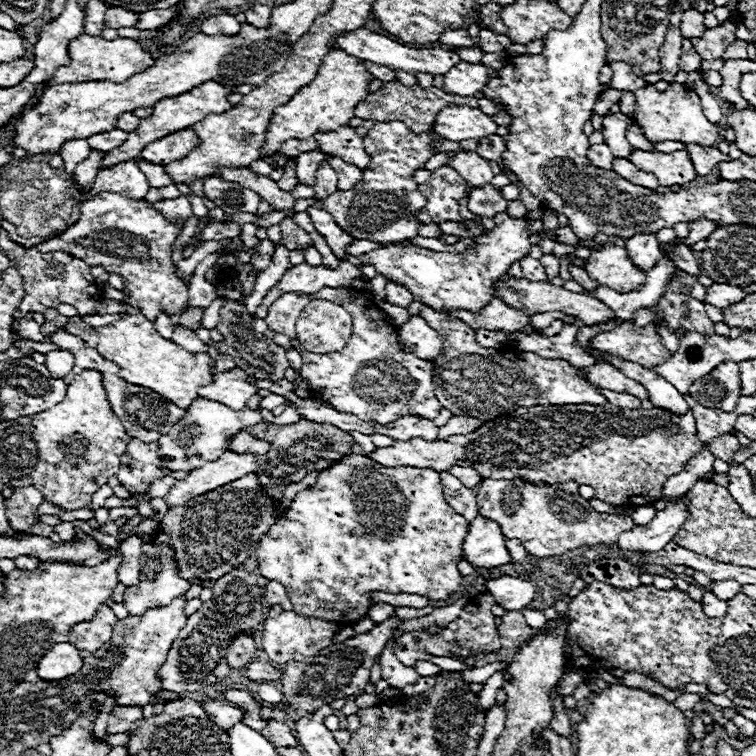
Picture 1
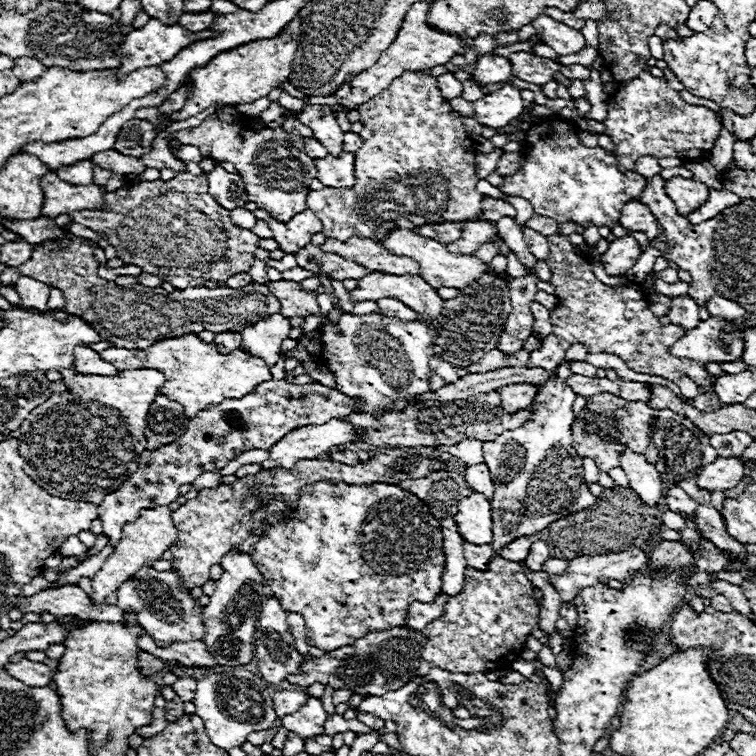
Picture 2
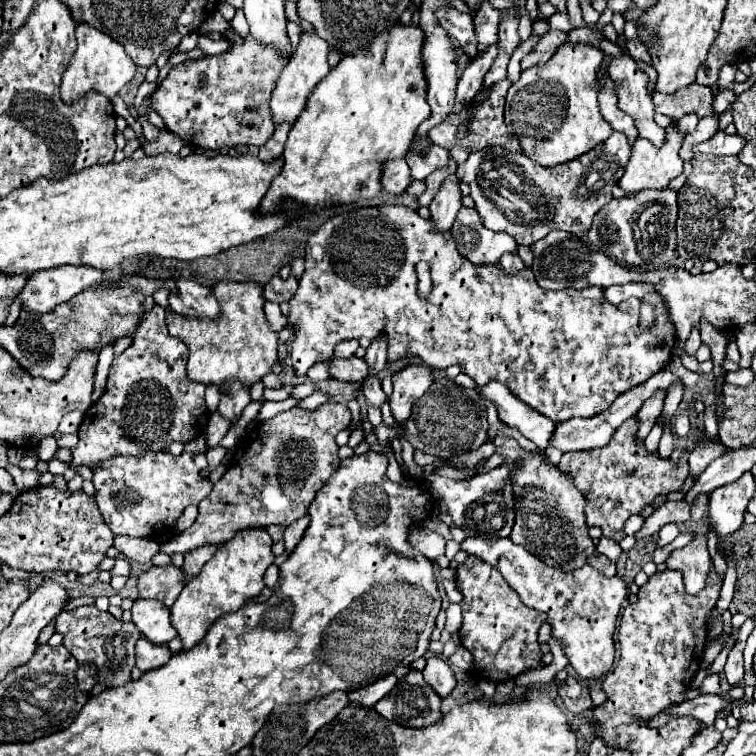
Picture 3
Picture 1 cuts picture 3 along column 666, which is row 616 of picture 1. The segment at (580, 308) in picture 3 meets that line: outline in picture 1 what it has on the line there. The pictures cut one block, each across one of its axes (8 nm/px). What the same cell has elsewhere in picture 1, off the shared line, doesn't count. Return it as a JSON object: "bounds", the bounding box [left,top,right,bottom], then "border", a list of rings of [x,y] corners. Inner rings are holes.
{"bounds":[256,454,468,624],"border":[[[348,454],[344,460],[336,462],[334,466],[322,470],[316,478],[316,484],[298,492],[292,500],[290,510],[286,516],[282,516],[270,530],[268,534],[260,540],[260,546],[256,548],[258,556],[258,570],[264,578],[270,580],[280,580],[284,584],[290,600],[294,602],[294,612],[300,612],[302,616],[320,616],[322,620],[336,620],[336,624],[352,624],[360,618],[364,618],[370,610],[370,594],[374,590],[380,592],[390,592],[390,594],[420,594],[426,596],[428,600],[446,600],[450,598],[462,584],[462,576],[458,572],[458,560],[464,558],[462,554],[462,542],[468,532],[468,522],[446,502],[444,488],[440,484],[440,474],[432,468],[386,468],[378,464],[376,460],[364,456],[364,454]]]}

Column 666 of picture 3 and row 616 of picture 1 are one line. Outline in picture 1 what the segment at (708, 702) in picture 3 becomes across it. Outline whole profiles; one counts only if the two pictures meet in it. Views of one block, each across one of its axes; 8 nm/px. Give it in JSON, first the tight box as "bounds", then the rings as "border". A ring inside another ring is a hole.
{"bounds":[702,592,728,618],"border":[[[704,592],[704,598],[702,598],[702,610],[708,618],[722,618],[728,610],[728,604],[720,598],[716,598],[712,592]]]}

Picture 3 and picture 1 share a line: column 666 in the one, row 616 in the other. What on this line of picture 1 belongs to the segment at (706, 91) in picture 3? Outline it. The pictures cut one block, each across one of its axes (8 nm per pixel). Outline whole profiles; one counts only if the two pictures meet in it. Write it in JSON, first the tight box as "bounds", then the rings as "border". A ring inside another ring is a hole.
{"bounds":[70,604,116,656],"border":[[[100,604],[100,608],[96,610],[96,616],[84,624],[76,624],[70,630],[70,644],[78,648],[80,656],[92,656],[92,652],[96,652],[102,644],[106,644],[112,636],[112,626],[116,624],[116,614],[112,612],[110,606]]]}

